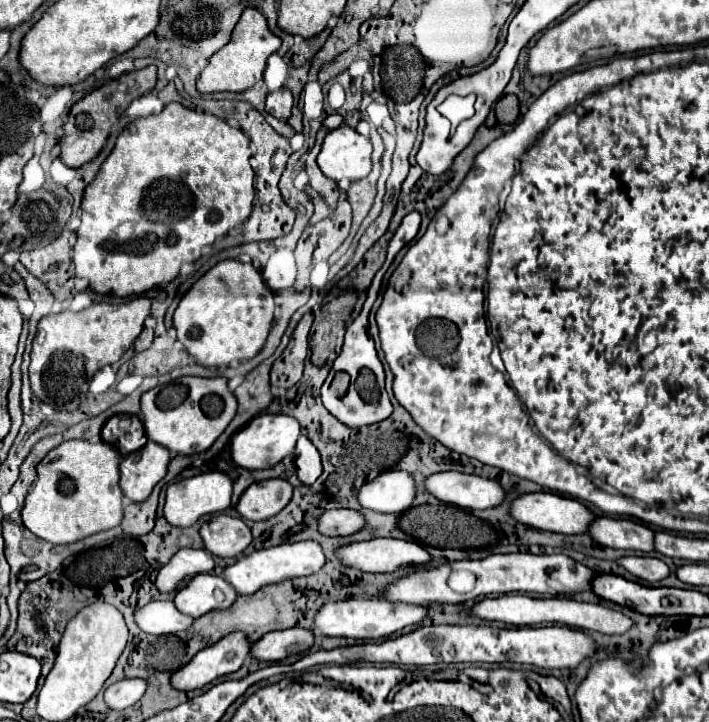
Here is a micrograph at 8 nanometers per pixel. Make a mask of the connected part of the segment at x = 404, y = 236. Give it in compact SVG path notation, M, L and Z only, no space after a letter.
M418 212L406 214L404 220L402 220L402 224L398 226L396 234L394 234L392 240L388 242L385 262L380 268L380 272L374 276L370 290L378 290L378 288L380 288L380 280L382 280L382 276L384 276L384 272L388 270L388 266L392 264L396 254L398 254L408 242L414 240L414 236L418 234L418 228L420 228L420 214L418 214Z

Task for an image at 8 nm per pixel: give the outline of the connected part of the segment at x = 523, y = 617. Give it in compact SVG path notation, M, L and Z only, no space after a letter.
M506 594L500 598L484 598L470 612L474 616L480 616L482 620L498 620L498 622L506 622L506 624L514 624L514 626L562 624L562 626L570 626L570 628L576 628L582 632L598 632L598 634L608 634L608 636L624 634L632 626L632 620L628 616L624 616L618 610L604 608L600 604L586 604L586 602L578 602L578 600L570 600L570 598L538 600L538 598L524 596L524 594Z

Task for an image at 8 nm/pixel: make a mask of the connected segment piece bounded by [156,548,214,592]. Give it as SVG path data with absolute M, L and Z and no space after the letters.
M182 548L158 572L156 586L160 592L174 592L182 580L192 578L202 572L212 572L212 568L214 568L214 560L206 550Z

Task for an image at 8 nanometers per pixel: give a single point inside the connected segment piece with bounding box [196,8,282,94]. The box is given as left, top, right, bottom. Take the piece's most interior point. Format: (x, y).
(239, 65)

